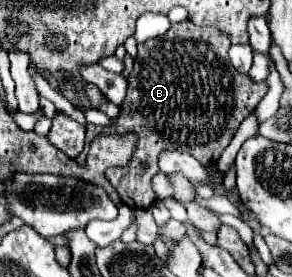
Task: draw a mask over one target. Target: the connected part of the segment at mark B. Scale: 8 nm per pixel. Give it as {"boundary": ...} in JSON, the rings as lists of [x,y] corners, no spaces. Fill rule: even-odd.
{"boundary":[[[190,20],[172,24],[170,30],[154,40],[146,40],[144,46],[138,44],[138,56],[134,62],[134,70],[128,76],[126,98],[120,106],[118,118],[108,126],[112,132],[136,132],[138,146],[126,168],[108,168],[106,178],[116,186],[120,198],[130,208],[150,208],[156,202],[156,192],[152,188],[152,178],[158,174],[158,156],[164,150],[178,150],[194,156],[202,164],[214,166],[236,134],[240,122],[256,108],[256,104],[264,98],[268,84],[252,82],[246,74],[236,72],[228,60],[230,40],[218,32],[216,28],[196,26]],[[142,162],[148,162],[150,168],[142,170]]]}

